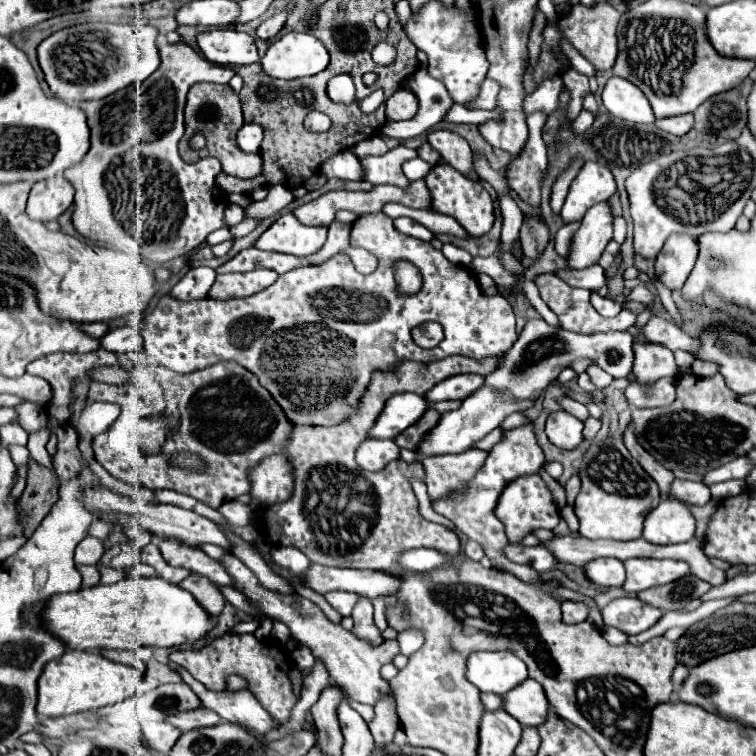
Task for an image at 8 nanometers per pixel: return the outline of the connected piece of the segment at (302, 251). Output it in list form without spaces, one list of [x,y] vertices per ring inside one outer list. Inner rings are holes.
[[[292,212],[282,214],[256,242],[254,246],[258,250],[270,250],[270,252],[282,252],[292,256],[310,256],[310,250],[306,250],[306,226],[298,222],[298,218]]]

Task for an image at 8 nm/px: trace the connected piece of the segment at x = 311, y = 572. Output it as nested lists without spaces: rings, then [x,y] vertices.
[[[310,564],[308,568],[308,588],[312,588],[318,594],[326,594],[332,590],[348,590],[364,594],[368,598],[378,598],[380,594],[396,592],[398,584],[400,580],[388,572],[344,570],[322,564]]]

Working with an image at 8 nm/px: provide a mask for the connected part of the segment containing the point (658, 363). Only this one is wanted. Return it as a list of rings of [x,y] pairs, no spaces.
[[[634,344],[634,356],[634,376],[640,384],[654,384],[678,372],[674,354],[660,344]]]

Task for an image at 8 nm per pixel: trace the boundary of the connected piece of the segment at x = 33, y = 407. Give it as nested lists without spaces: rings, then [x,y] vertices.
[[[24,400],[22,404],[16,406],[16,412],[19,416],[21,426],[31,434],[47,426],[47,415],[36,404]]]

